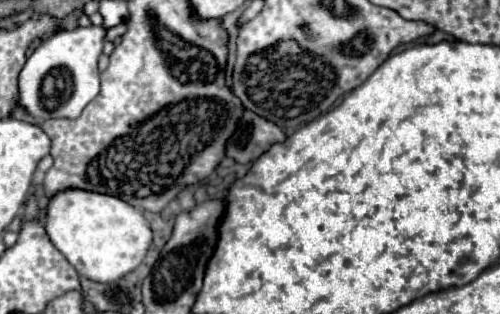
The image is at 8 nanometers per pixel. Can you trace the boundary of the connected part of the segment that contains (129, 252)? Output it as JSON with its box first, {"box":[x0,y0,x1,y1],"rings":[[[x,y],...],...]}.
{"box":[45,189,151,283],"rings":[[[63,189],[49,199],[45,231],[79,275],[99,283],[117,281],[137,269],[151,245],[149,221],[139,209],[117,197],[85,189]]]}

